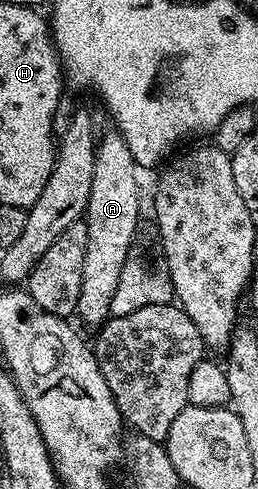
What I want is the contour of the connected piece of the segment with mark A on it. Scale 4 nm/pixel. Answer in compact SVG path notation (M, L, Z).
M117 132L106 134L103 138L101 135L94 154L92 192L88 192L84 215L88 248L84 256L80 300L76 311L77 317L82 317L93 328L101 327L111 317L110 305L120 281L120 272L132 255L130 245L138 230L138 173L140 167L122 135Z

